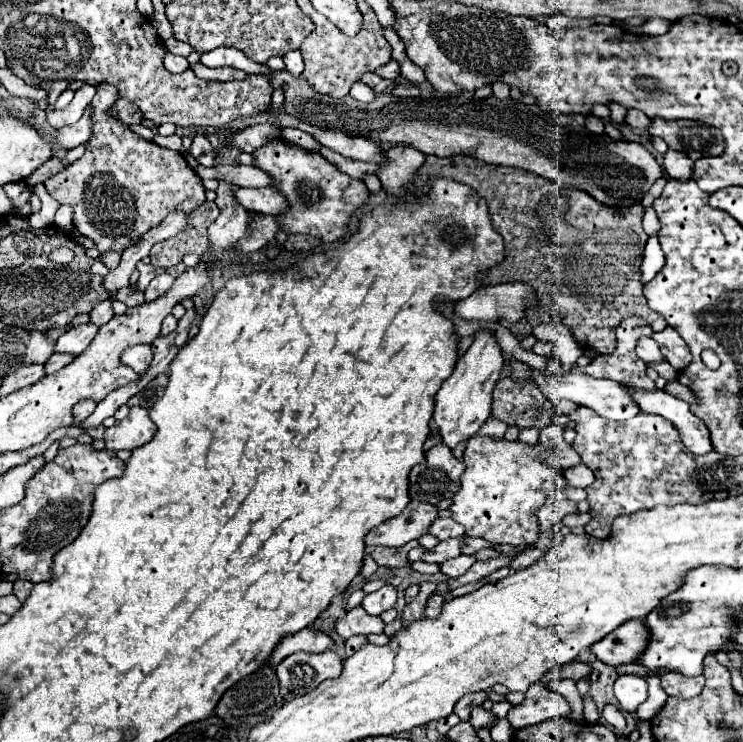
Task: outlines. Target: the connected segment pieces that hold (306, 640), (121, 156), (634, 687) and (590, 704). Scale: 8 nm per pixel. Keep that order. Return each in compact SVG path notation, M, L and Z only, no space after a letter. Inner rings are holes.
M306 627L298 633L288 635L286 639L282 639L282 643L278 643L278 647L274 649L274 655L270 657L270 663L280 663L284 657L288 657L290 653L296 653L296 651L324 653L332 647L334 647L334 641L332 641L330 635Z
M100 83L92 101L94 135L88 151L44 185L48 193L62 205L74 209L74 227L88 237L102 253L124 253L140 241L140 235L158 227L170 211L196 211L204 201L204 185L194 169L184 161L182 153L164 149L154 141L146 141L132 133L126 125L106 117L106 109L118 99L118 89Z
M620 675L614 683L614 695L620 703L620 709L634 713L648 697L648 685L638 675Z
M586 693L584 697L582 697L582 701L584 701L584 719L586 721L590 721L590 723L596 723L598 721L598 709L596 709L596 701L592 699L592 695L590 693Z

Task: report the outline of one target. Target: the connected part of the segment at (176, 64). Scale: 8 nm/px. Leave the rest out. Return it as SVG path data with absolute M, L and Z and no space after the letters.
M168 53L164 57L164 65L172 73L182 73L182 71L186 71L190 67L188 61L186 61L186 57L178 57L178 55L172 55L172 53Z

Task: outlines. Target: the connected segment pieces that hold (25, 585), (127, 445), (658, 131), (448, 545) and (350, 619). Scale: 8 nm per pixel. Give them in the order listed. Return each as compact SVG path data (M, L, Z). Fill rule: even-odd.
M16 579L14 581L14 595L20 599L20 601L26 601L26 597L30 595L30 591L32 591L32 583L30 581L22 581L22 579Z
M132 407L128 417L116 421L114 427L106 429L104 441L106 451L132 451L144 443L148 443L156 433L156 425L148 417L148 409Z
M652 119L648 133L662 137L670 149L682 151L694 161L702 157L718 157L722 155L724 149L724 137L718 127L688 119L678 119L678 121Z
M458 537L458 539L446 539L446 541L440 541L434 549L426 551L422 561L426 563L444 563L448 559L454 559L458 555L462 555L462 547L466 543L466 537Z
M362 607L350 609L342 619L336 621L336 633L344 639L352 635L370 635L370 633L382 633L384 623L380 617L368 615Z

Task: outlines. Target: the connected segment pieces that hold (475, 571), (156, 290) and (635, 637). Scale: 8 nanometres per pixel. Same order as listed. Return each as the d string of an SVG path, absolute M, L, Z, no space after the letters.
M502 555L502 557L496 557L496 559L488 559L488 561L476 561L462 577L456 577L456 579L450 579L448 581L448 589L452 591L452 589L456 589L456 587L460 587L460 585L468 585L468 583L476 583L476 581L480 581L480 579L484 579L484 577L488 577L490 573L494 573L496 569L500 569L500 567L506 567L508 565L508 561L510 561L510 557L508 555Z
M160 273L160 275L156 275L156 277L150 281L148 289L144 291L146 301L152 301L152 299L156 299L158 295L164 295L164 293L172 287L172 283L174 283L174 277L172 277L170 273Z
M626 621L626 625L620 625L610 633L610 637L600 639L598 643L592 645L594 655L608 663L608 665L620 665L620 663L630 663L642 649L646 649L646 621Z

